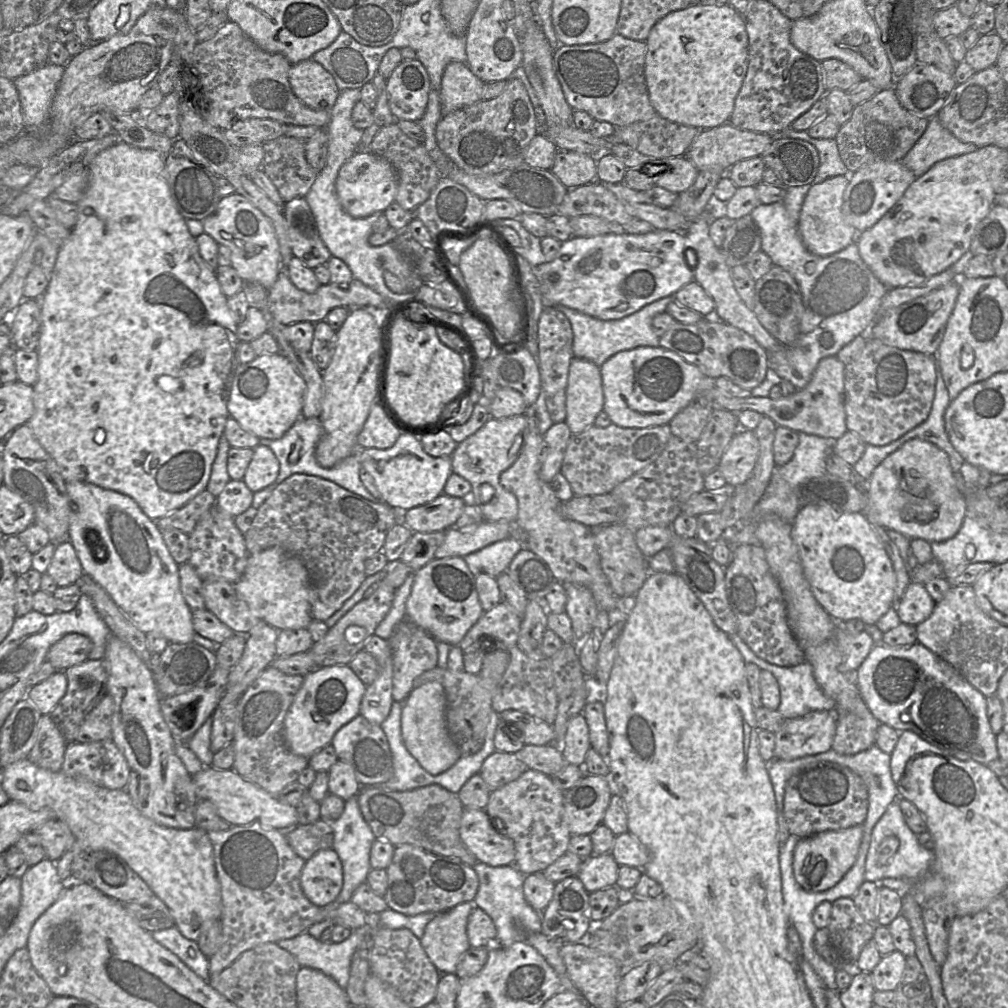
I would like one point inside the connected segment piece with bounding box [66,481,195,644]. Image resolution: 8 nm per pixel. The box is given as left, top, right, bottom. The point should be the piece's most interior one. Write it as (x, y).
(120, 548)

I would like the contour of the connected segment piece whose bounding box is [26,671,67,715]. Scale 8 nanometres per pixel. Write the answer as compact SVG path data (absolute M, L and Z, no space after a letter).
M56 671L42 682L31 686L26 697L43 715L49 715L67 689L67 678L63 671Z

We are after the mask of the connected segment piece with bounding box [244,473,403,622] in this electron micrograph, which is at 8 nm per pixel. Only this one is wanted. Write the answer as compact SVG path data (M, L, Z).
M295 473L288 478L286 478L283 482L281 482L271 493L271 495L262 503L262 505L257 509L257 514L253 519L251 527L244 534L245 545L248 553L256 554L265 549L271 547L279 547L283 549L286 553L294 555L298 557L305 568L307 569L309 582L310 582L310 603L311 603L311 617L312 620L320 620L325 621L330 616L332 616L337 610L341 608L343 603L349 599L353 593L358 589L363 580L365 579L365 561L372 557L379 551L382 551L385 538L389 530L400 520L400 514L403 512L399 512L395 508L391 507L384 501L370 501L358 494L355 494L338 484L320 478L318 476L307 475L302 473Z

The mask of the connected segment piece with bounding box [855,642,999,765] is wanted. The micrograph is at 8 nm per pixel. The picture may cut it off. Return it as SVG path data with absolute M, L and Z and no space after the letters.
M916 642L901 647L875 644L856 670L855 683L865 704L881 724L887 724L898 732L914 732L959 760L973 760L987 765L999 758L996 735L987 718L986 697L951 665L922 644Z

